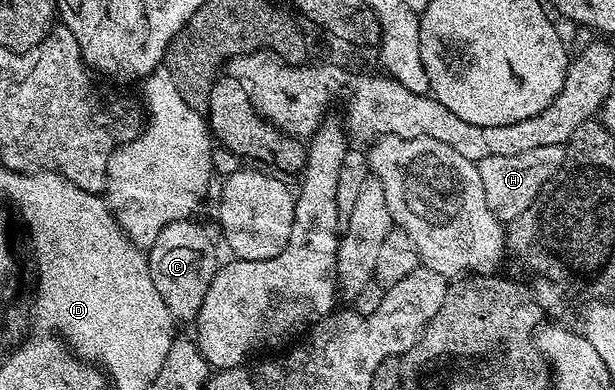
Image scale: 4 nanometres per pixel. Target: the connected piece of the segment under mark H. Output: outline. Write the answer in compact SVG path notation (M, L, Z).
M548 144L548 148L532 148L520 156L488 156L488 160L477 162L480 180L484 184L488 208L492 208L494 215L503 224L509 224L512 220L516 220L516 216L520 216L520 212L524 212L524 208L528 208L536 200L536 196L542 191L544 184L548 184L548 180L552 180L552 176L560 168L560 164L564 164L565 155L565 146Z

